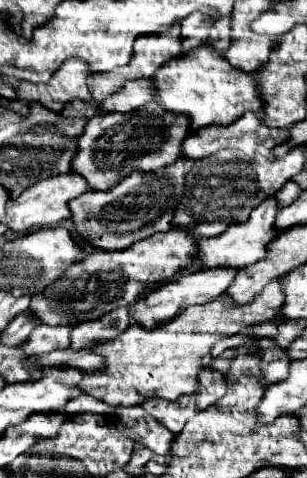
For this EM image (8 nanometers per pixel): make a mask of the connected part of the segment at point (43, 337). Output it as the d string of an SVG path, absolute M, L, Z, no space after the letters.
M38 325L32 329L28 339L20 345L26 355L40 355L46 351L66 349L70 345L70 331L72 327L50 327Z

